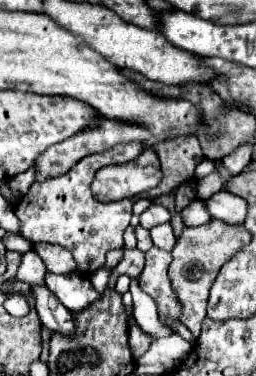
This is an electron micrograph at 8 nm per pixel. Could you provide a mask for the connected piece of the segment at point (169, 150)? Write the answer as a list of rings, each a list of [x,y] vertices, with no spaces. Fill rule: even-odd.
[[[196,136],[164,140],[164,142],[156,144],[154,150],[158,152],[164,176],[162,176],[162,182],[156,188],[140,194],[142,198],[158,198],[162,194],[172,192],[184,180],[190,180],[194,176],[196,164],[204,158],[200,142],[198,142]]]

